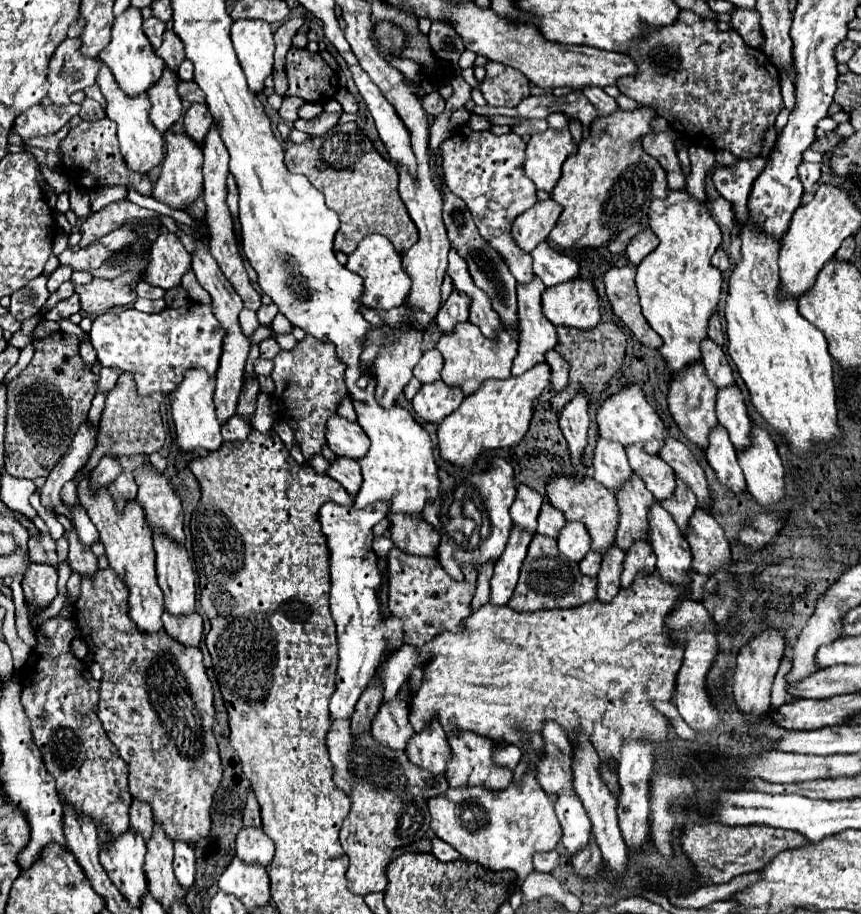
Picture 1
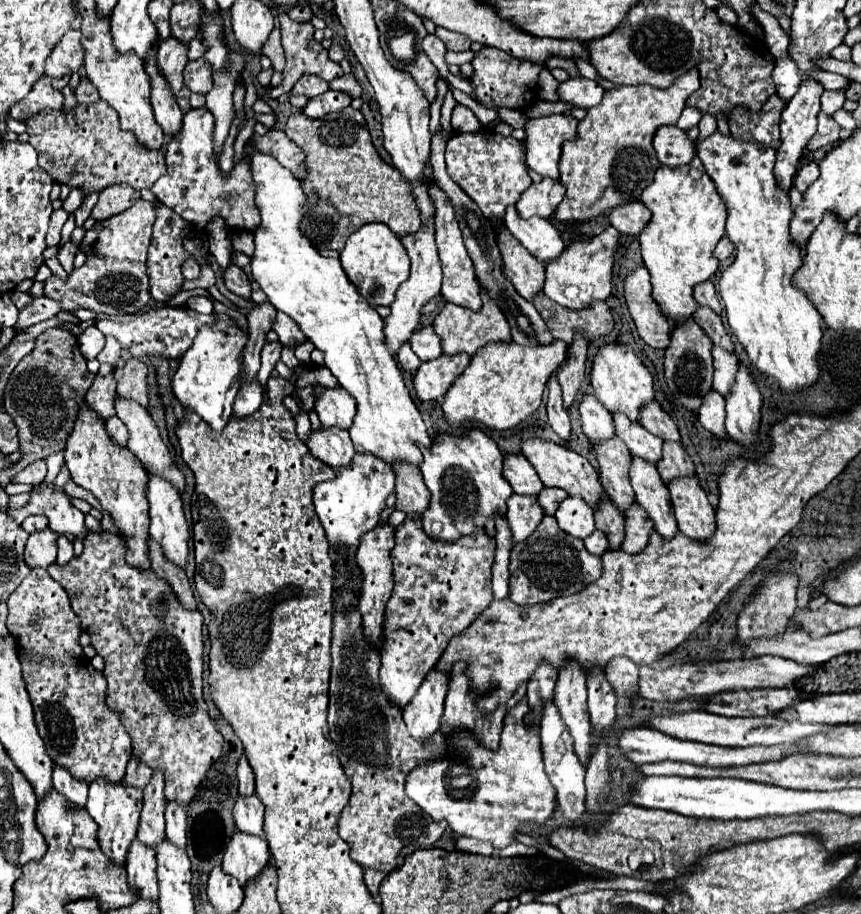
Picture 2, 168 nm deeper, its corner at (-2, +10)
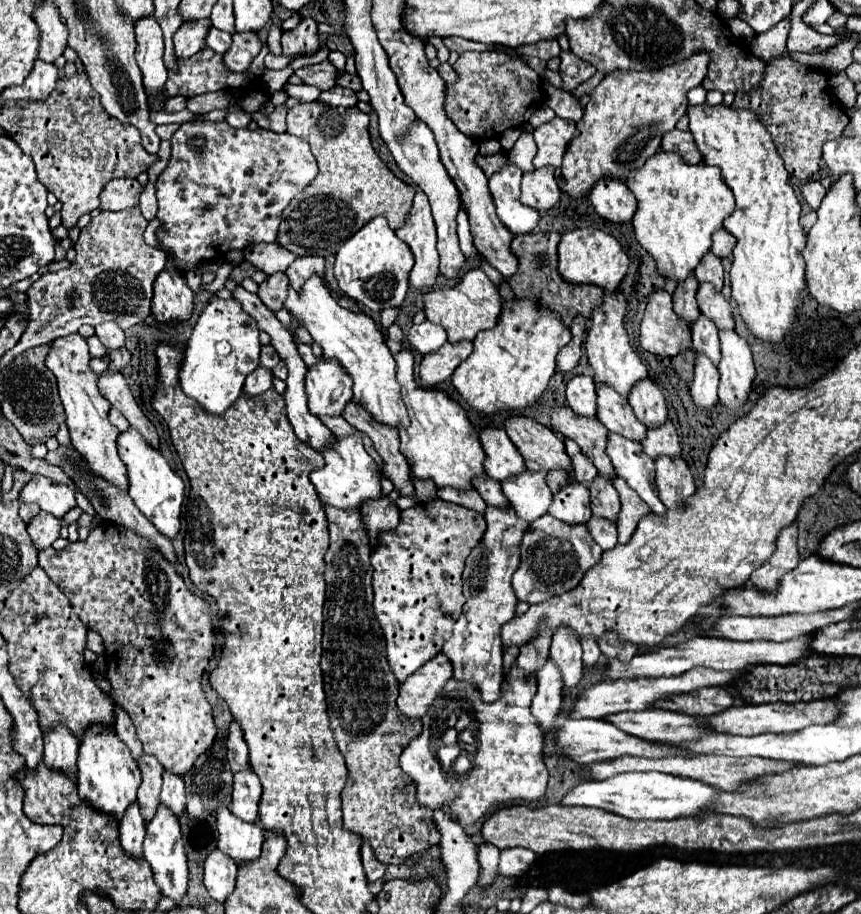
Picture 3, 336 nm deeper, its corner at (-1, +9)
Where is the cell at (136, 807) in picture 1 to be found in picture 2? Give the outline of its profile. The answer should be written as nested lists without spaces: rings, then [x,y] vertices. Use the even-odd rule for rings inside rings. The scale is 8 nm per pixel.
[[[130,757],[130,763],[128,763],[128,771],[126,771],[126,777],[124,777],[124,783],[128,787],[138,787],[138,789],[144,789],[146,783],[152,779],[152,769],[146,767],[146,763],[138,761],[136,757]]]

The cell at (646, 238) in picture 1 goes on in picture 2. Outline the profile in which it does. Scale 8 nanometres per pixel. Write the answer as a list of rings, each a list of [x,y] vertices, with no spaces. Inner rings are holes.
[[[634,201],[634,203],[614,207],[608,213],[608,219],[620,233],[630,235],[630,237],[638,237],[644,231],[646,223],[650,223],[652,213],[640,201]]]

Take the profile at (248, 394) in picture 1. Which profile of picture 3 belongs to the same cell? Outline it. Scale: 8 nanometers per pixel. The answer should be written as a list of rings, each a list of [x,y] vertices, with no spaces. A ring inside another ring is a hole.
[[[277,272],[277,274],[269,276],[265,282],[259,284],[257,296],[263,300],[263,304],[265,304],[271,312],[277,312],[277,310],[281,310],[283,304],[285,304],[287,288],[289,288],[289,278],[287,278],[287,274],[285,274],[285,272]]]

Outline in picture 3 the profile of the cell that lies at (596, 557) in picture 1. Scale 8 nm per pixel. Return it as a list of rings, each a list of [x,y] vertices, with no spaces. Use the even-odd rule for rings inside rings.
[[[591,516],[587,522],[587,528],[603,550],[611,550],[617,544],[617,522],[615,520]]]

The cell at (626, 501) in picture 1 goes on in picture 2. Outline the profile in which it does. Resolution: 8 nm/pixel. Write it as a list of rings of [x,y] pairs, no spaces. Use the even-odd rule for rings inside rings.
[[[612,437],[602,441],[594,447],[598,463],[600,463],[600,477],[610,501],[620,509],[626,511],[634,505],[634,491],[630,487],[630,461],[632,455],[622,439]]]

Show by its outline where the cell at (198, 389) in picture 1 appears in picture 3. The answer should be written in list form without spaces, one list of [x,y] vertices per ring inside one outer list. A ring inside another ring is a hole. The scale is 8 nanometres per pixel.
[[[235,298],[211,300],[201,312],[187,342],[185,360],[179,372],[183,392],[195,398],[207,412],[223,414],[239,398],[247,374],[259,366],[259,350],[257,322],[241,308],[241,304]],[[227,344],[231,346],[229,354]]]

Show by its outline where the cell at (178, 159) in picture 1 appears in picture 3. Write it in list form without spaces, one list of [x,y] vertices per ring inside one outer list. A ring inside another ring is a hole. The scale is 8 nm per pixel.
[[[145,16],[135,24],[135,36],[137,36],[135,60],[143,72],[145,90],[155,98],[153,110],[159,112],[165,106],[161,90],[167,80],[167,68],[163,64],[163,32],[157,20],[153,20],[153,16]]]

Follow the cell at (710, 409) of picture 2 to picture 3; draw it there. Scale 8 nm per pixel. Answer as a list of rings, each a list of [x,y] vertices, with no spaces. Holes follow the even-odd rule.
[[[697,352],[695,376],[693,376],[693,382],[689,384],[689,390],[691,390],[695,404],[705,406],[705,408],[715,406],[719,402],[717,386],[719,386],[717,366],[703,352]]]

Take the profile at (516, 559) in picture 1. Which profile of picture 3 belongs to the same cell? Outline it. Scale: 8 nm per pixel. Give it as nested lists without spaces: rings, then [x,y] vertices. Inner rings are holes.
[[[521,472],[521,476],[511,476],[509,480],[503,480],[503,494],[515,508],[517,516],[525,522],[533,522],[539,516],[543,516],[551,504],[553,492],[545,484],[547,472]]]

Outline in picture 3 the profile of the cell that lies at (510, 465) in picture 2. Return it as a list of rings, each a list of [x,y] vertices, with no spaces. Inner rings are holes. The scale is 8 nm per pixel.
[[[503,428],[479,430],[481,448],[485,448],[485,474],[495,480],[505,480],[525,470],[525,460],[513,446]]]

